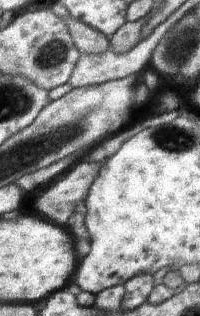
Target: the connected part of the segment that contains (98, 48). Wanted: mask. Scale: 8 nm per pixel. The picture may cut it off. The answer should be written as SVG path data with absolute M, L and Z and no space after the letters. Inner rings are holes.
M69 16L65 18L69 34L80 54L103 54L110 48L110 42L102 32Z

